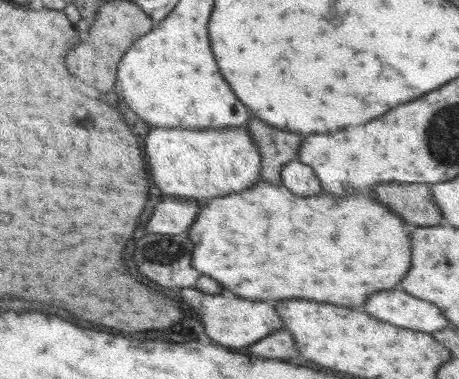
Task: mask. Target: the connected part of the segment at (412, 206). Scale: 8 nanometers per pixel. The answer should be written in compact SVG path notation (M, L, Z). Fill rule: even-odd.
M379 183L372 189L373 198L391 207L412 227L439 225L443 218L427 183Z

